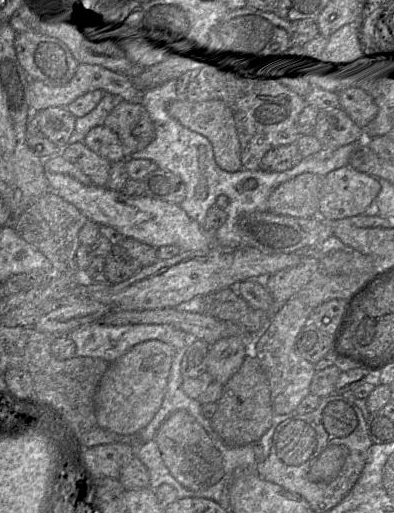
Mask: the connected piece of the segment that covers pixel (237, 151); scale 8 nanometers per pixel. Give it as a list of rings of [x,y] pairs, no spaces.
[[[189,99],[173,101],[168,105],[169,114],[183,126],[207,137],[213,145],[219,166],[227,172],[246,171],[242,161],[242,146],[237,130],[240,110],[222,101],[193,101]]]

